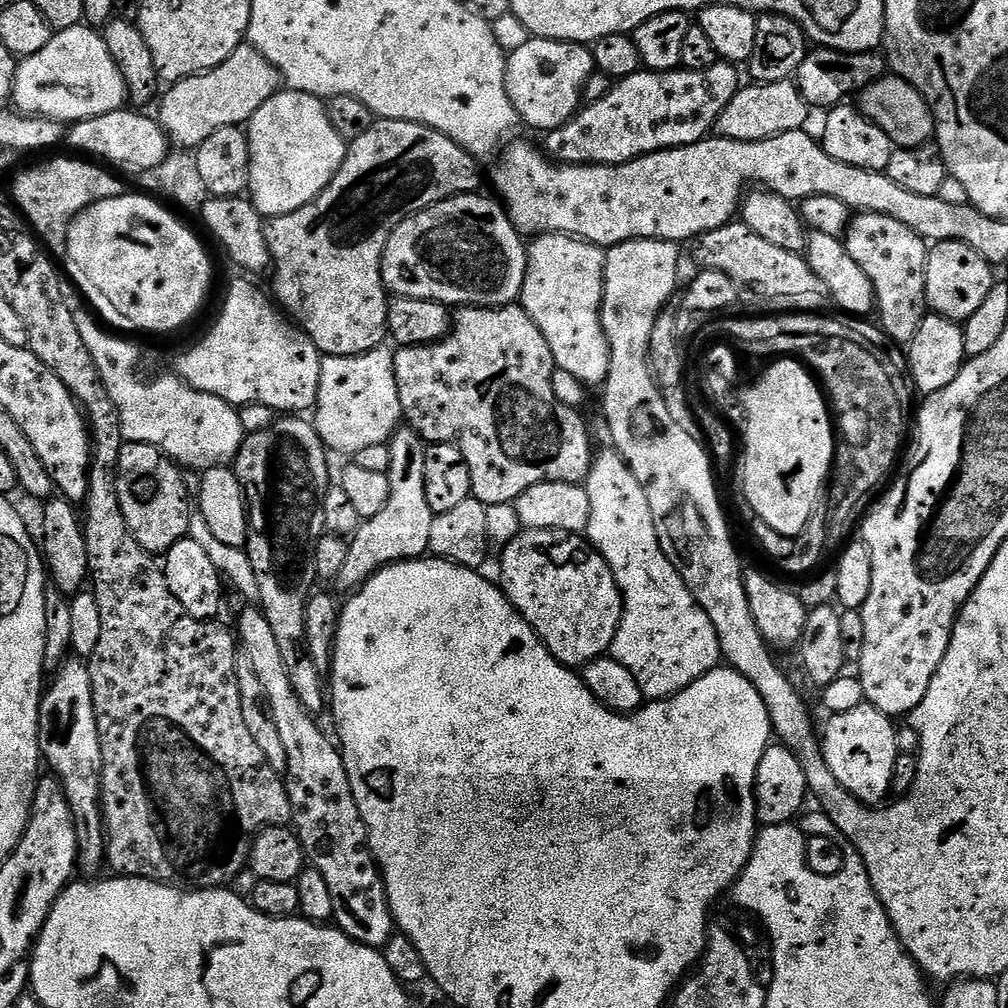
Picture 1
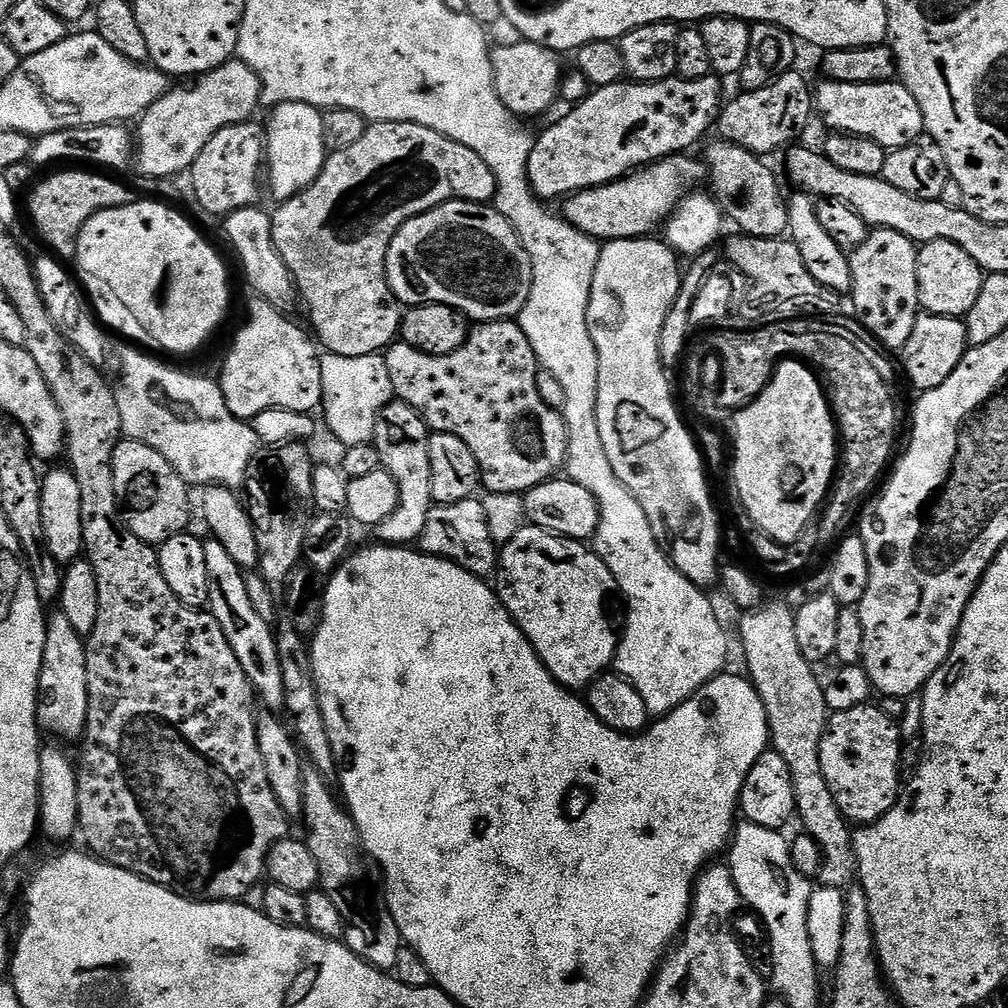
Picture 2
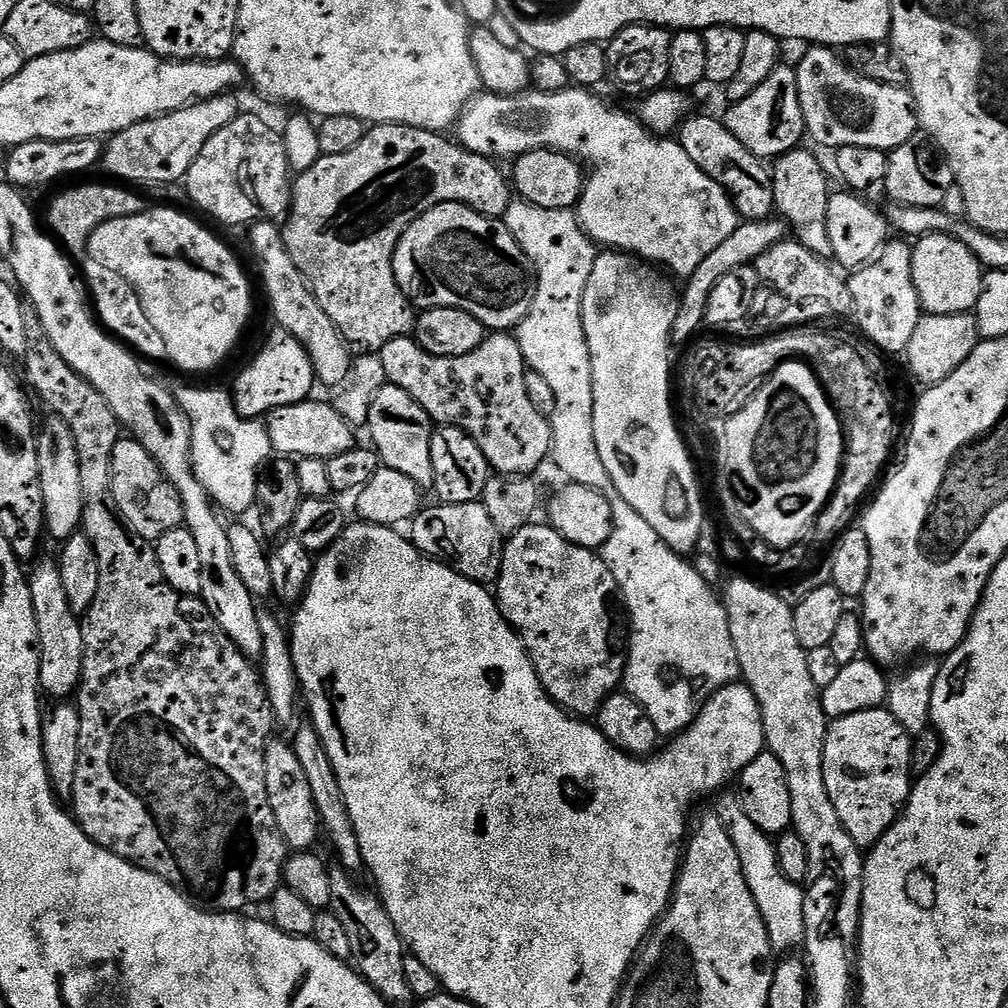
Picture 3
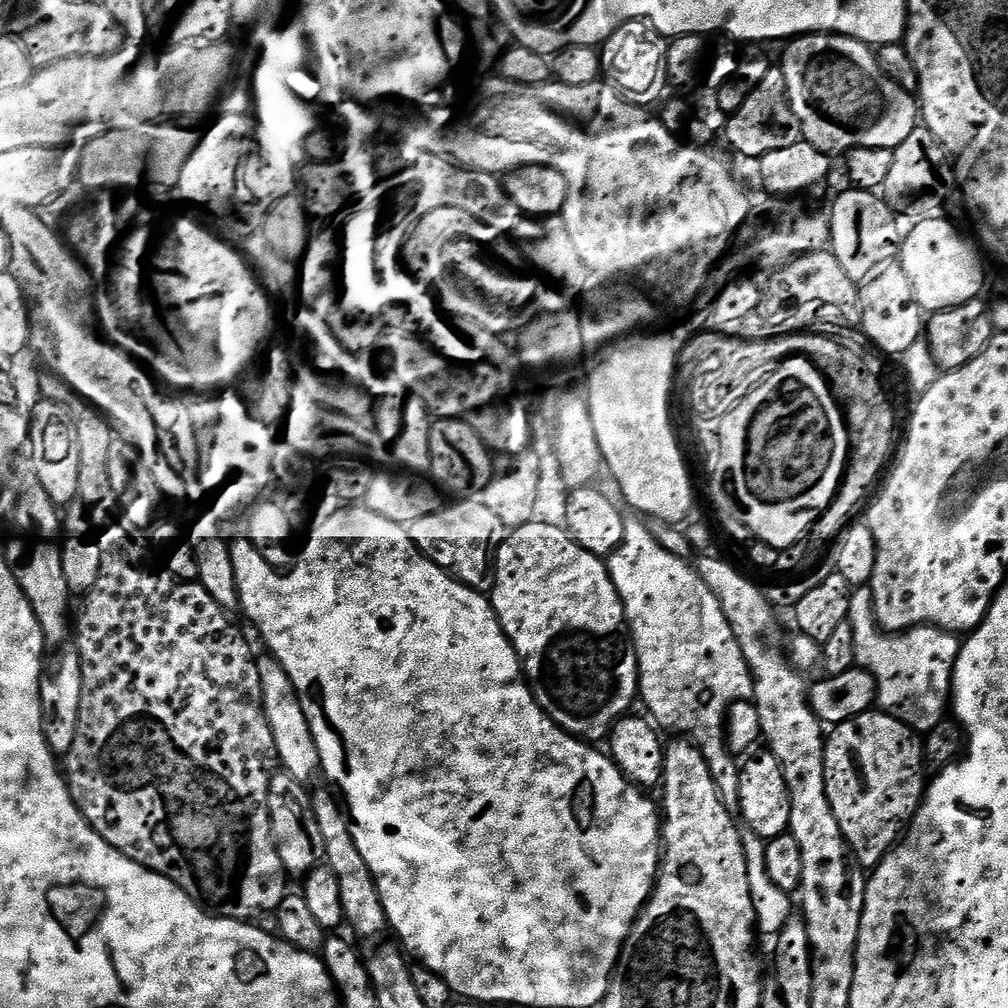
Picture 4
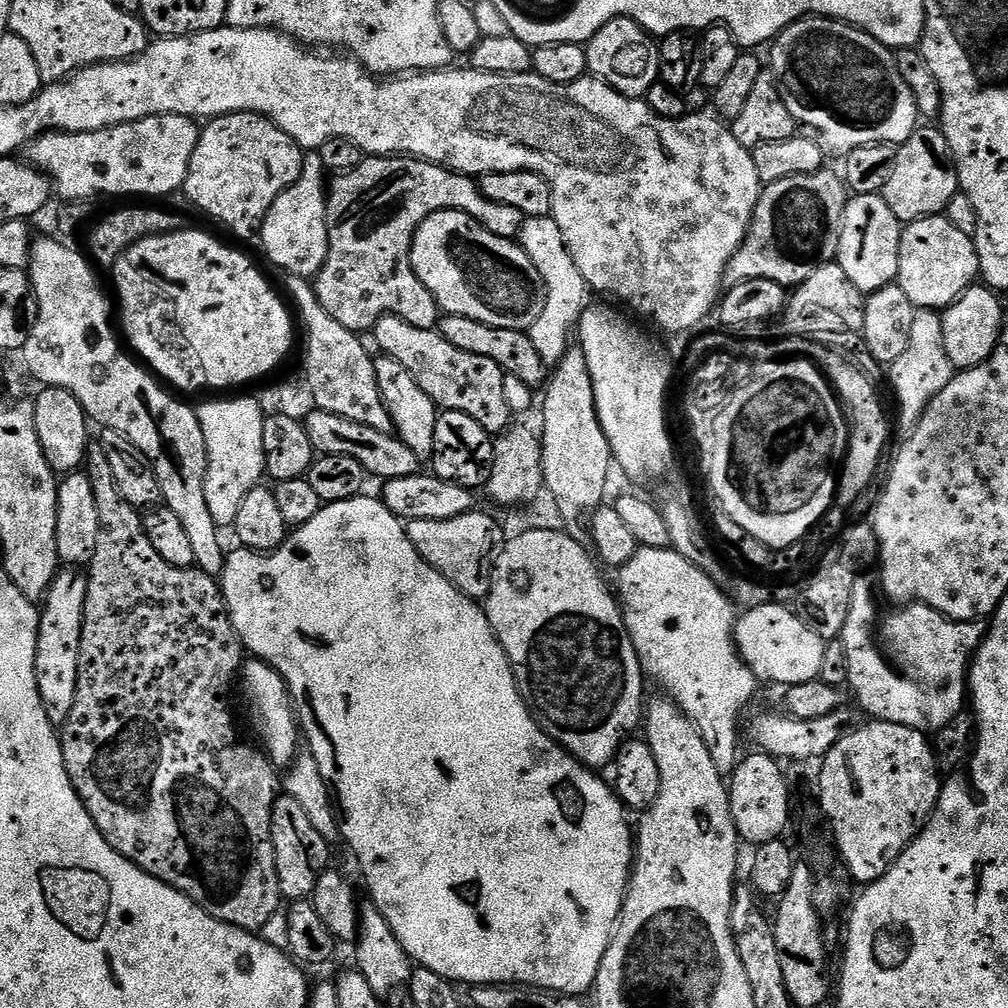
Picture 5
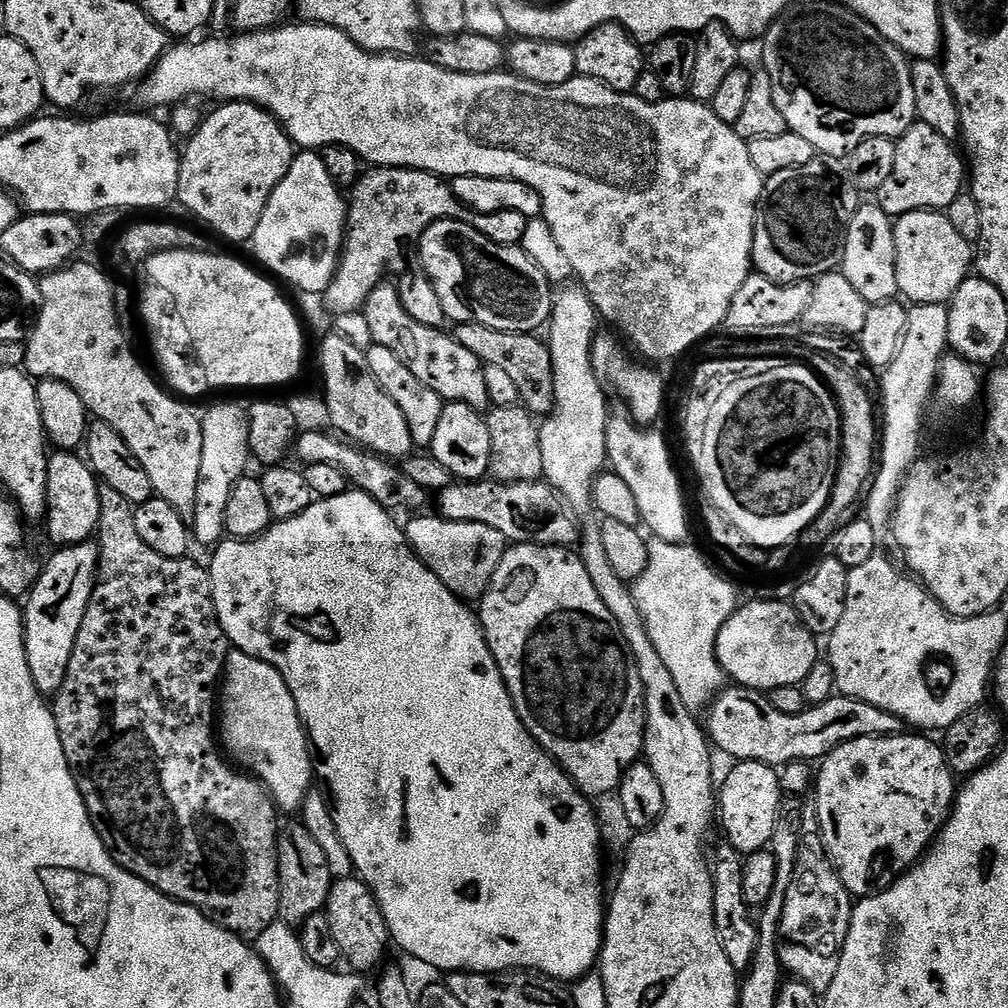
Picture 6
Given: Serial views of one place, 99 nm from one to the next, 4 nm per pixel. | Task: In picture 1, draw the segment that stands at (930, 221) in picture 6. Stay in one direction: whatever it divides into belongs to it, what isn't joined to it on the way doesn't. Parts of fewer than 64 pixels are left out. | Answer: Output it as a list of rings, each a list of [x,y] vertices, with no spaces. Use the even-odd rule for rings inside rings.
[[[941,240],[931,245],[926,266],[926,294],[928,307],[935,315],[945,316],[948,320],[963,322],[982,306],[986,294],[990,294],[994,283],[993,265],[988,264],[970,246],[953,240]]]

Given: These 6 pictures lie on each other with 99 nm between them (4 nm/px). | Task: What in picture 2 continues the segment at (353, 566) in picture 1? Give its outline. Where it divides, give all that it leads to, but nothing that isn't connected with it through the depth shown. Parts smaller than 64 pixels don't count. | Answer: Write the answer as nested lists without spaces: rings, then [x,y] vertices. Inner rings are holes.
[[[393,399],[378,414],[376,439],[374,441],[380,455],[380,466],[398,482],[398,510],[390,514],[381,524],[375,525],[375,539],[382,544],[412,546],[417,543],[426,526],[426,518],[434,506],[430,490],[430,429],[410,405]]]

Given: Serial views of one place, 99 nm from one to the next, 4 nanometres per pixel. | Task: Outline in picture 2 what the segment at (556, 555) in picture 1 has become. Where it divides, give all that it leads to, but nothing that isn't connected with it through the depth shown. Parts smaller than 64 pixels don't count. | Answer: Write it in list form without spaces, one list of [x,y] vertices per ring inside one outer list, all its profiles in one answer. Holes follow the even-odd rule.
[[[525,526],[520,532],[515,534],[511,541],[503,545],[502,551],[498,556],[498,567],[494,573],[494,587],[496,595],[504,603],[504,608],[512,616],[512,621],[522,630],[525,638],[532,643],[538,658],[546,666],[546,670],[550,670],[550,674],[563,688],[569,690],[587,689],[589,684],[595,682],[598,677],[605,675],[613,667],[621,637],[618,628],[612,625],[612,603],[618,600],[616,579],[614,574],[610,574],[606,562],[602,562],[599,554],[589,547],[587,543],[571,540],[569,536],[558,536],[554,532],[547,532],[544,528]]]

